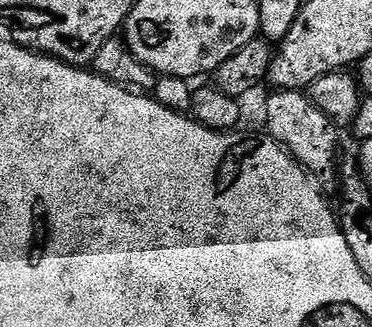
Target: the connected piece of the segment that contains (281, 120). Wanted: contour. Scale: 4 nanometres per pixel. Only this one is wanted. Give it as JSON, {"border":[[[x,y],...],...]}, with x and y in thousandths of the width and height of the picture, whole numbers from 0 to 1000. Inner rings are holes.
{"border":[[[731,275],[720,315],[715,410],[745,428],[806,498],[828,535],[868,550],[884,544],[898,523],[903,532],[906,489],[914,483],[914,391],[903,388],[895,370],[884,370],[884,358],[863,346],[863,333],[852,333],[852,321],[841,321],[841,309],[812,275]],[[901,483],[906,483],[903,498]]]}

